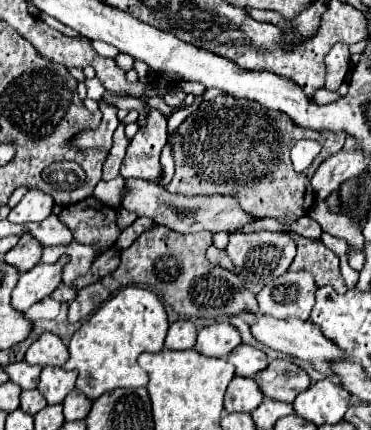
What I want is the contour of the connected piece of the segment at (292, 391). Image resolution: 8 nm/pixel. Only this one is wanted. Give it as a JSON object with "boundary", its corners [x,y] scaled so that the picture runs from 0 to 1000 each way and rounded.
{"boundary":[[[733,837],[695,874],[695,888],[712,926],[749,930],[749,935],[787,935],[814,907],[836,898],[836,874],[798,851],[787,837]]]}

